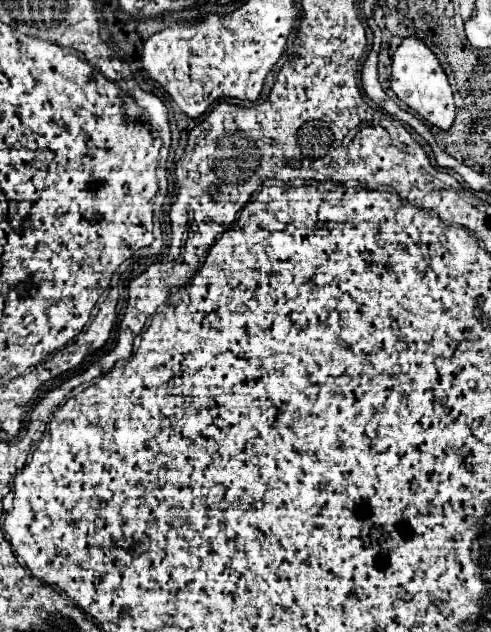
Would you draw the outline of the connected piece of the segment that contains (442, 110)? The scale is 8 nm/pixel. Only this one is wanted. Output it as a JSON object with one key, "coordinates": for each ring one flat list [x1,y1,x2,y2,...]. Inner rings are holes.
{"coordinates":[[406,38,398,46,392,62,392,80,390,86,394,94,412,110,416,110,424,120,430,124,448,130,454,122,454,98,452,98,452,88,448,82,448,76,436,58,436,54,420,40,420,38]]}

